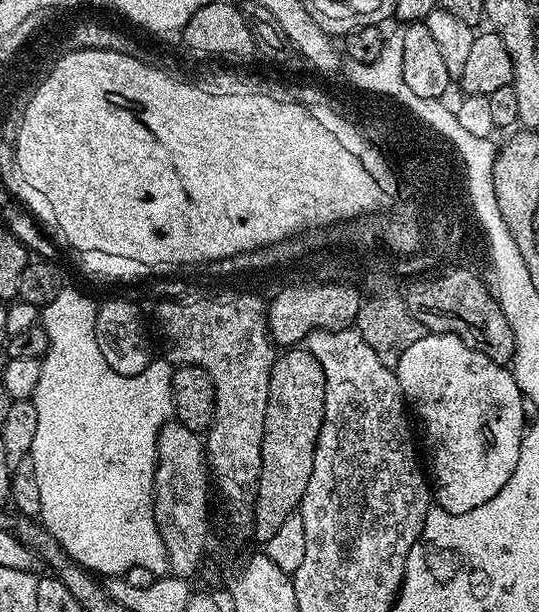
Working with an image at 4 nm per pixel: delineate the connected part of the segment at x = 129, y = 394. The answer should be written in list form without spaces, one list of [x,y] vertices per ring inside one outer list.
[[[64,286],[57,293],[52,303],[47,304],[45,326],[47,329],[48,348],[41,360],[41,377],[35,386],[33,402],[37,411],[37,433],[30,451],[30,460],[37,477],[37,489],[41,489],[41,509],[39,515],[44,527],[52,537],[64,547],[74,562],[86,567],[88,571],[99,577],[123,577],[134,566],[145,566],[156,577],[168,574],[168,563],[165,545],[162,544],[161,533],[155,524],[155,462],[159,460],[159,437],[163,427],[175,415],[175,402],[171,396],[172,364],[166,358],[152,358],[143,373],[137,376],[122,376],[109,369],[102,357],[95,340],[95,316],[97,303],[87,295],[82,295],[73,288]]]

